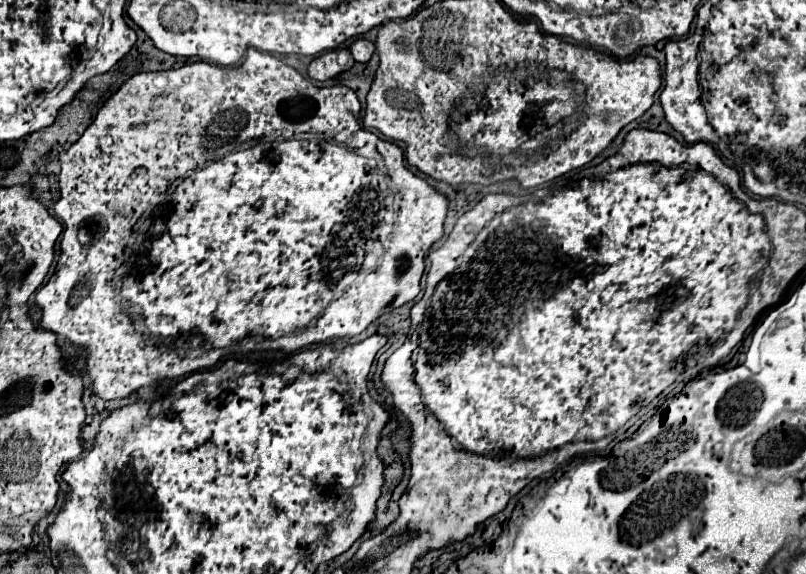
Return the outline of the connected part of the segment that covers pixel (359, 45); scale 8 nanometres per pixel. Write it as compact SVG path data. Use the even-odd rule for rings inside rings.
M358 39L358 41L354 41L354 43L350 45L350 51L352 51L354 59L356 59L356 61L364 61L364 63L370 61L374 49L376 49L374 43L368 41L368 39Z

